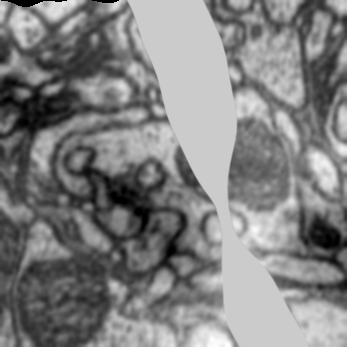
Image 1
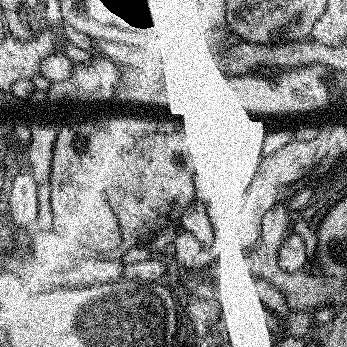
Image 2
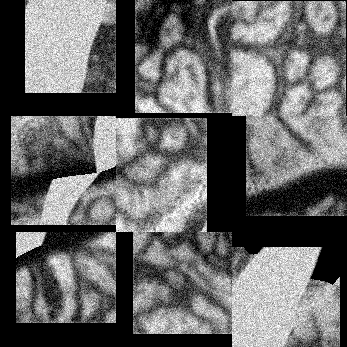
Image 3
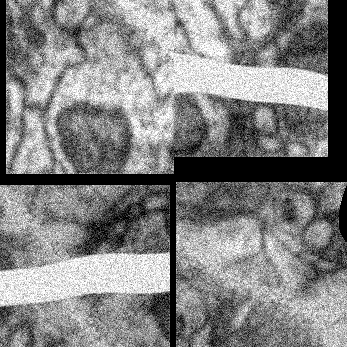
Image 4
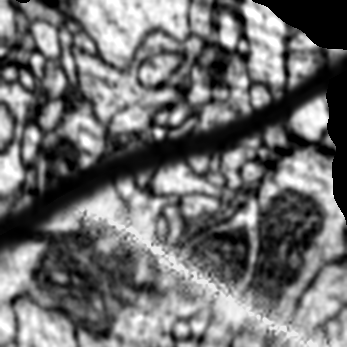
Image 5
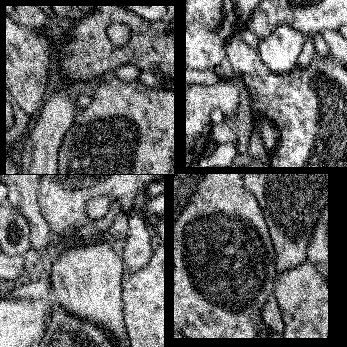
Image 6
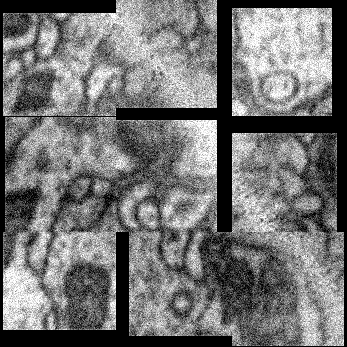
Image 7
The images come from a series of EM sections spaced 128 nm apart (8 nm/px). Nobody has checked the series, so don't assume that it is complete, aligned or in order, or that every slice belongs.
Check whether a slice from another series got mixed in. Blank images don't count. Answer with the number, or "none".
none

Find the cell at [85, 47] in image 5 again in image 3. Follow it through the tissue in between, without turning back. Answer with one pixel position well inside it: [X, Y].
[153, 164]

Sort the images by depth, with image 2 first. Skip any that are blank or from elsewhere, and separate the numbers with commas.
2, 3, 5, 1, 6, 4, 7

